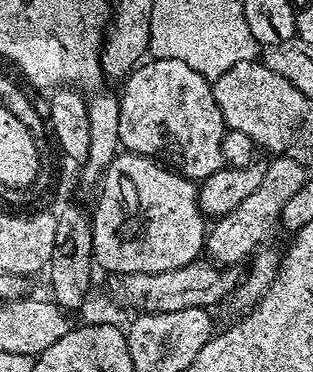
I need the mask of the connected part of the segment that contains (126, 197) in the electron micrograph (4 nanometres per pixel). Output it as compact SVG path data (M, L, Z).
M120 152L104 171L99 190L100 199L96 202L96 211L93 209L90 214L92 256L99 269L101 266L109 270L108 274L112 276L169 272L201 257L206 246L206 220L200 211L198 186L193 179L183 178L154 158Z

